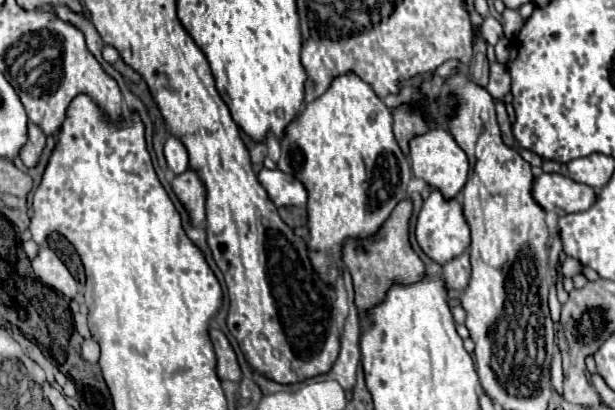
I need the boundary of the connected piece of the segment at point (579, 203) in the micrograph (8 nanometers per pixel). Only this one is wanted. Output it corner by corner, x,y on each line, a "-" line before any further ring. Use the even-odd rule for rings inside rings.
539,174
533,180
533,198
545,212
565,216
587,210
595,202
595,190
573,182
563,174

